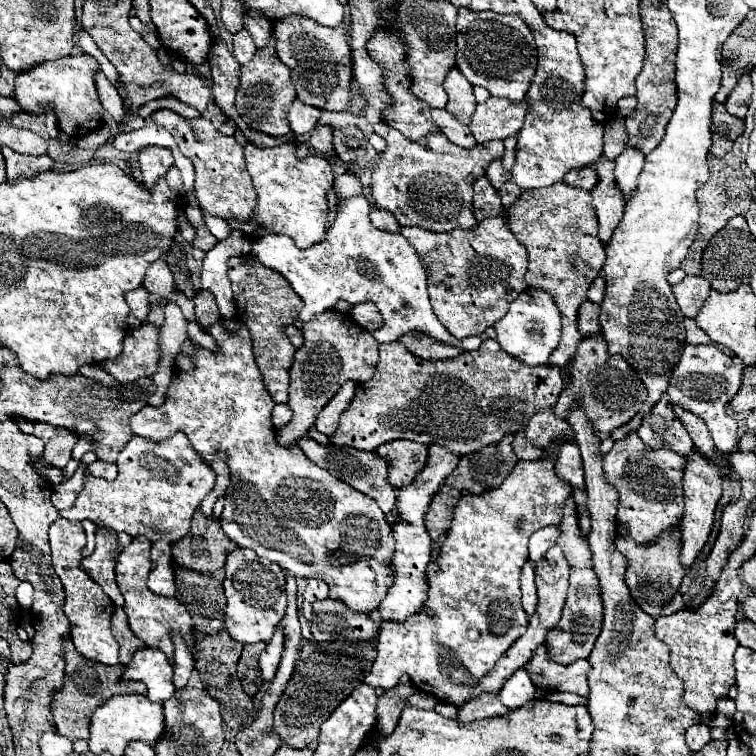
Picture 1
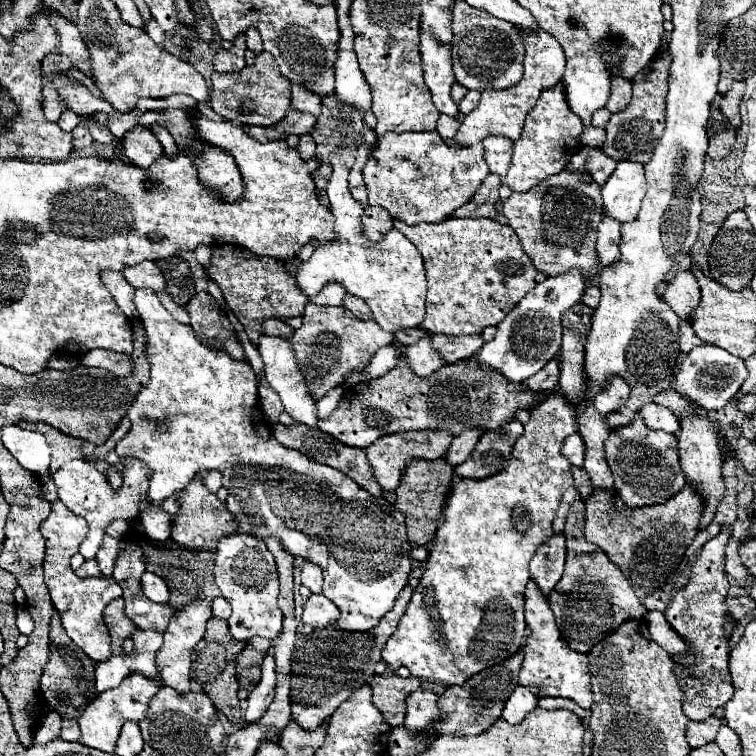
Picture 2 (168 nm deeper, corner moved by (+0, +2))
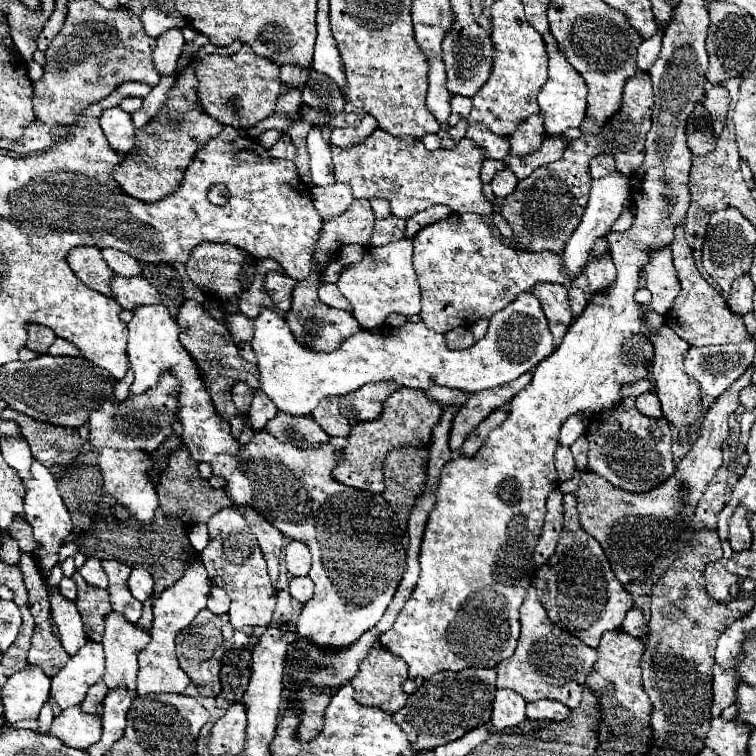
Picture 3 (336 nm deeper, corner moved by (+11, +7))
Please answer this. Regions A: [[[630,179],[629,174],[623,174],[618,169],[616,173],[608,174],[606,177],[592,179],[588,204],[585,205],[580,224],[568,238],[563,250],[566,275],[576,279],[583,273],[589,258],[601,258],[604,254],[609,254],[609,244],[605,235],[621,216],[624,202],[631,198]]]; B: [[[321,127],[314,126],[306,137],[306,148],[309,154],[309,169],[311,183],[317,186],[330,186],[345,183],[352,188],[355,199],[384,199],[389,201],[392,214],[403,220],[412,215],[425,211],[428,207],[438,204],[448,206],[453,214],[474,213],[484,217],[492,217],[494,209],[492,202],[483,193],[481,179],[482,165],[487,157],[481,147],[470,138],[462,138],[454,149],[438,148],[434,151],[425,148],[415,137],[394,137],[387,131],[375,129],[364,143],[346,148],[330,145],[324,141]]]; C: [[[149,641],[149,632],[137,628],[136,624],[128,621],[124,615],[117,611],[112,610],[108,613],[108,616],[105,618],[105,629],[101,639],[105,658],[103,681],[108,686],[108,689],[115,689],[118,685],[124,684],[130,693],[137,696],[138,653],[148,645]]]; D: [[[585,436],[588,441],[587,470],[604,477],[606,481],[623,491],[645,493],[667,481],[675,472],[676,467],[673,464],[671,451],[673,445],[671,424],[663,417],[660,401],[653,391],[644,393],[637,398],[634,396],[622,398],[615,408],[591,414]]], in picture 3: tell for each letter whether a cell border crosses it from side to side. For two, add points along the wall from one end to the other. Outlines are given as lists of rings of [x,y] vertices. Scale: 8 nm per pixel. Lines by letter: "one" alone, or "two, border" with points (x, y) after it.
A: two, border (604, 237), (600, 236), (594, 242), (587, 253), (588, 258)
B: two, border (331, 145), (330, 153), (335, 183)
C: one
D: two, border (635, 398), (635, 406), (644, 414), (662, 417)

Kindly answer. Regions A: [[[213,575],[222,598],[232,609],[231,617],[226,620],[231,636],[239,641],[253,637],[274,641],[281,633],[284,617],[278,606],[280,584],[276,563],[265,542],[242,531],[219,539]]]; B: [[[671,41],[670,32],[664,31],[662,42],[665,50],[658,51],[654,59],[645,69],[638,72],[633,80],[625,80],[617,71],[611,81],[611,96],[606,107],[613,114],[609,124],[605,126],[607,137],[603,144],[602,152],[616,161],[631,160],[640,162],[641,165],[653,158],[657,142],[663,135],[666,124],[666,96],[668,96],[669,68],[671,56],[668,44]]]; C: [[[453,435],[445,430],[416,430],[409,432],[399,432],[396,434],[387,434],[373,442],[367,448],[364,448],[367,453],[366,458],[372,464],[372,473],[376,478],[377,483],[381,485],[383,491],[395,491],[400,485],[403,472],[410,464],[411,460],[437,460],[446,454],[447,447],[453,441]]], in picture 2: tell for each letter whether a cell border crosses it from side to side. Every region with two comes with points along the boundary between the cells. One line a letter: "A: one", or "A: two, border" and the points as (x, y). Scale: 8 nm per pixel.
A: one
B: two, border (630, 80), (630, 100), (623, 109), (613, 113)
C: one

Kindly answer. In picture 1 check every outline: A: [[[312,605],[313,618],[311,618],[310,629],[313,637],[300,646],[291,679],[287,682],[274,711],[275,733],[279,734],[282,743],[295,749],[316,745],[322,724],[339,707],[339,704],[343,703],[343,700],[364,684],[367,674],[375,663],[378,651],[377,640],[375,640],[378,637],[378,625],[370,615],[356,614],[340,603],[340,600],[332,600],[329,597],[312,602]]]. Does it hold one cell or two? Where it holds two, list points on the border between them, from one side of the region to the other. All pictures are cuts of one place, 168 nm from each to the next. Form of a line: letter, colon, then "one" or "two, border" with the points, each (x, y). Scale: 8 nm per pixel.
A: two, border (375, 638), (372, 637), (368, 640), (311, 640)

